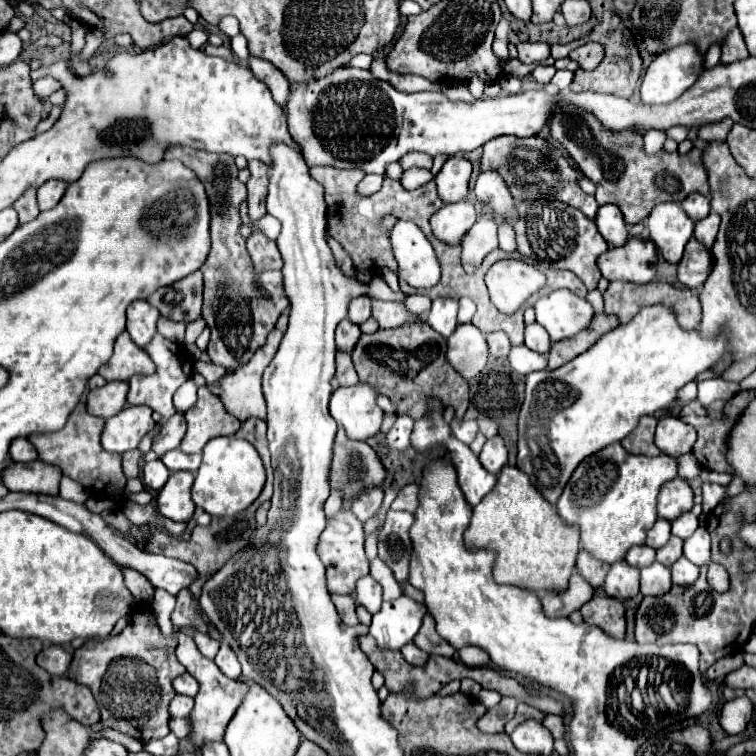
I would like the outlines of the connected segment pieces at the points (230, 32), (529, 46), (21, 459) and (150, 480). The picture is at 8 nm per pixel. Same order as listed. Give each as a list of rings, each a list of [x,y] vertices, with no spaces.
[[[226,15],[226,17],[222,17],[222,21],[220,21],[220,31],[224,33],[224,35],[228,35],[228,37],[234,37],[234,35],[238,35],[240,33],[240,25],[238,25],[238,19],[236,17],[232,17],[232,15]]]
[[[518,43],[518,59],[522,63],[540,63],[546,57],[550,57],[550,45],[548,43]]]
[[[20,437],[20,439],[14,439],[12,443],[10,443],[10,457],[12,457],[12,461],[18,461],[18,463],[30,463],[30,461],[36,461],[38,459],[38,453],[36,453],[36,449],[32,447],[32,443],[28,441],[28,439],[24,439],[24,437]]]
[[[160,459],[146,463],[142,469],[142,481],[152,491],[160,491],[164,487],[164,483],[168,481],[168,477],[170,477],[170,471],[164,467],[164,463]]]

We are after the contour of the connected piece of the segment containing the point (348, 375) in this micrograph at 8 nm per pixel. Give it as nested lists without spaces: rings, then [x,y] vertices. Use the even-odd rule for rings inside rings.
[[[338,353],[338,359],[336,359],[336,379],[338,379],[340,387],[350,387],[350,385],[358,383],[358,375],[354,371],[352,359],[346,353]]]

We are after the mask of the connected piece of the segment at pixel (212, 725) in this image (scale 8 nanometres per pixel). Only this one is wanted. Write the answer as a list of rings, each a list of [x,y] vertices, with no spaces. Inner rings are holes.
[[[184,629],[184,631],[180,631],[180,633],[170,633],[170,635],[174,635],[174,637],[178,639],[178,647],[176,647],[176,657],[178,657],[178,661],[180,661],[180,663],[186,667],[186,671],[200,683],[200,691],[198,691],[198,695],[196,695],[196,705],[194,705],[192,713],[188,715],[188,719],[190,719],[190,735],[188,735],[188,737],[190,737],[190,741],[194,743],[196,749],[200,749],[206,741],[222,741],[224,731],[226,731],[226,725],[228,725],[230,719],[234,717],[234,713],[236,713],[236,709],[240,707],[242,699],[246,697],[250,685],[244,683],[244,681],[228,679],[228,677],[216,667],[214,661],[206,659],[206,657],[198,651],[194,639],[190,637],[192,631],[186,631],[186,629]]]

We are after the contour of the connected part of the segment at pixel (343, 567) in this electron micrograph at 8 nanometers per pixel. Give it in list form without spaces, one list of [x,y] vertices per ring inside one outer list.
[[[346,507],[334,519],[328,521],[326,531],[320,535],[316,551],[322,563],[326,565],[330,593],[350,595],[356,589],[356,581],[368,575],[368,559],[364,553],[364,529],[362,529],[362,523],[356,519],[356,515]]]

